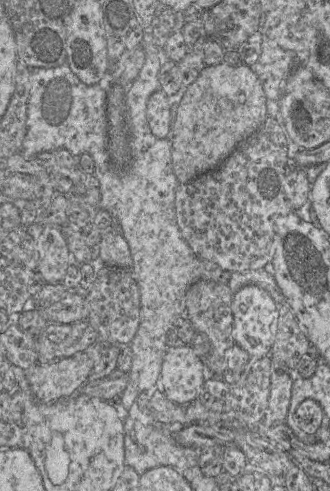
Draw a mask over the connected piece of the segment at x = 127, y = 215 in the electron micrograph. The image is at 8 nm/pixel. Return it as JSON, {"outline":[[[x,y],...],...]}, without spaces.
{"outline":[[[144,31],[140,46],[145,52],[144,64],[138,76],[125,90],[126,145],[128,150],[126,167],[122,168],[114,162],[110,150],[109,126],[106,115],[107,89],[101,88],[98,84],[86,85],[82,83],[66,63],[51,68],[31,68],[27,129],[20,150],[24,157],[32,157],[39,152],[57,149],[66,149],[75,157],[88,153],[94,161],[93,174],[99,181],[100,201],[97,207],[111,214],[120,233],[128,243],[133,260],[132,273],[140,291],[140,322],[129,345],[132,349],[133,359],[128,375],[128,384],[123,393],[116,399],[126,410],[130,409],[141,392],[155,390],[159,387],[161,368],[168,348],[169,328],[177,317],[185,315],[186,292],[193,283],[199,280],[222,283],[229,287],[233,294],[246,285],[256,285],[268,292],[278,306],[285,302],[284,296],[270,272],[270,265],[264,269],[253,271],[224,270],[218,265],[198,257],[183,238],[176,219],[175,196],[180,183],[173,171],[171,141],[169,137],[155,137],[146,121],[147,102],[151,94],[159,90],[158,73],[165,57],[162,49],[155,45],[150,31]]]}

